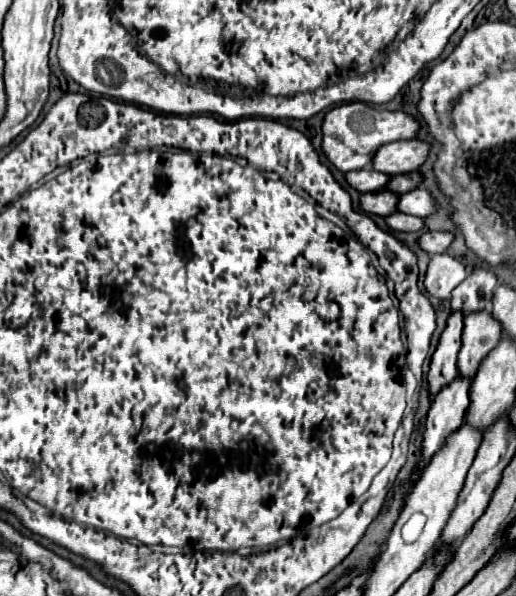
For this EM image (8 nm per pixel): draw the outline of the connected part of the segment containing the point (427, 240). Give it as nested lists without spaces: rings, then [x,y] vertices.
[[[423,232],[419,238],[419,244],[429,254],[441,254],[451,246],[453,240],[455,236],[451,232]]]

